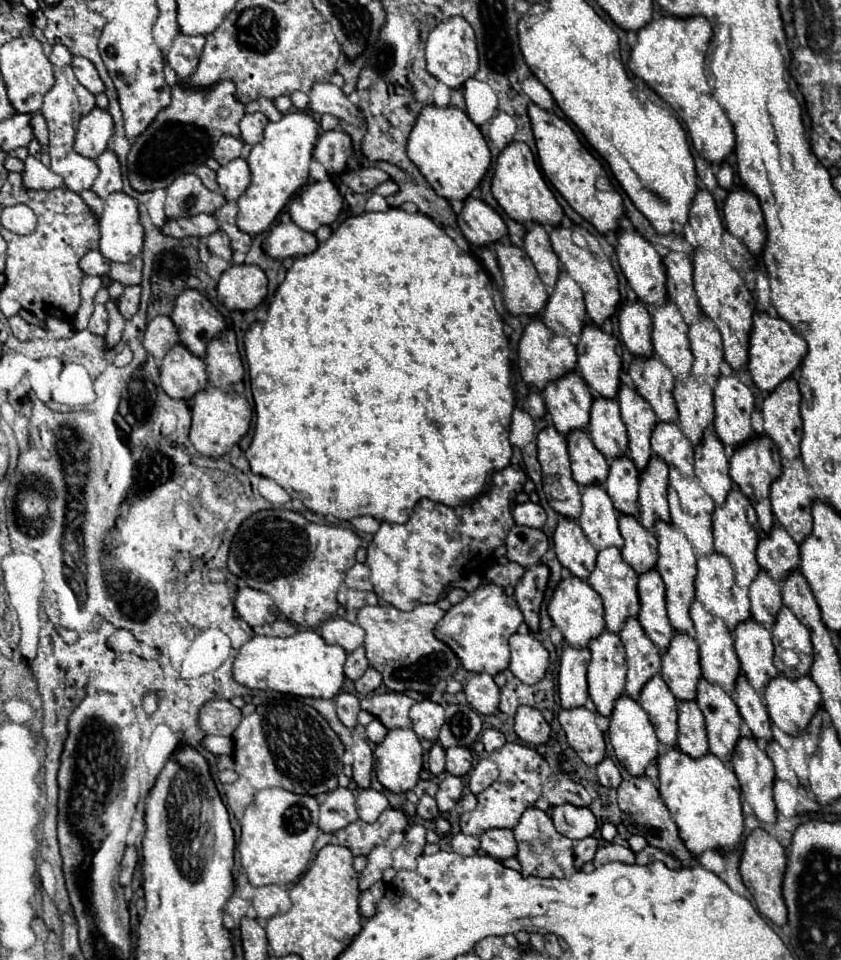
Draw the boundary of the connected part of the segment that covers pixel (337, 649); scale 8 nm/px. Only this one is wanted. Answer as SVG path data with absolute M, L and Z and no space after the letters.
M299 630L293 636L253 636L243 644L235 662L233 678L253 690L275 690L295 696L333 698L339 694L345 674L345 650L341 646L325 644L325 640L313 630Z

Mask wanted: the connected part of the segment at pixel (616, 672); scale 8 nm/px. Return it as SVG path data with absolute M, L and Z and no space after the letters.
M603 630L589 642L591 662L587 670L589 694L599 714L609 716L613 702L625 692L625 650L617 634Z

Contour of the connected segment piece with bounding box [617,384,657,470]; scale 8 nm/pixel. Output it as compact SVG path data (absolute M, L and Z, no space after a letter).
M625 384L619 386L617 402L621 406L621 418L627 426L629 458L637 464L639 470L643 470L651 458L649 436L657 424L657 414L651 410L651 404L639 392Z

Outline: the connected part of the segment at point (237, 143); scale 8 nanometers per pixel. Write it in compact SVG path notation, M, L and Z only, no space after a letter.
M223 136L219 138L219 142L215 144L215 150L213 150L213 158L219 162L219 164L227 164L229 160L241 156L241 148L243 148L243 140L235 138L235 136Z

